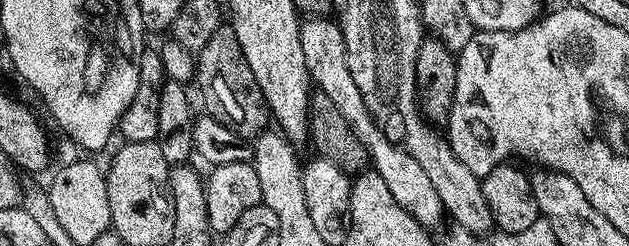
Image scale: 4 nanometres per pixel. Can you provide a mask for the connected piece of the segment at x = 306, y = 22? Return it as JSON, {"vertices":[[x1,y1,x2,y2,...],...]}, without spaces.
{"vertices":[[306,17,300,23,300,45,304,49,304,65,308,65,311,84,323,91,331,99,332,105,336,105,336,109,344,113,344,121,356,133,356,137,360,137,368,153,369,166,380,177,380,181,388,185,392,197,396,197,400,204,400,209,412,213,414,220,422,227,435,229,434,227,441,225,446,215,440,193,436,193,436,188,428,178,428,173,424,173,420,161,416,161,416,157,409,155,405,147,389,138,364,105,364,97,360,89,356,89,356,81,352,81,352,73,348,69,346,39,342,36,341,26,331,21,333,20,328,17]]}

